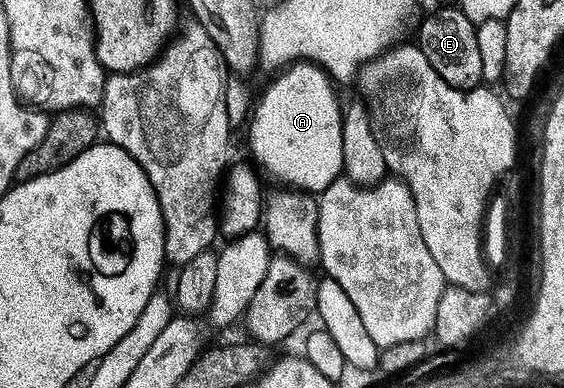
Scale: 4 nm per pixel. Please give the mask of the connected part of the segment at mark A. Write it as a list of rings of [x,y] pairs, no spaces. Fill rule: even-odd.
[[[303,59],[289,64],[273,77],[276,78],[251,106],[246,121],[248,149],[253,159],[274,180],[280,181],[276,183],[319,195],[335,177],[344,173],[344,114],[336,98],[337,86],[327,70]]]

